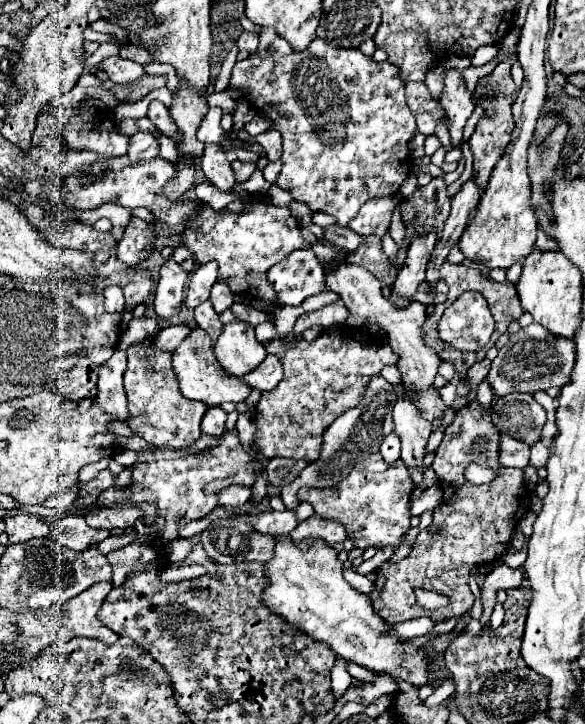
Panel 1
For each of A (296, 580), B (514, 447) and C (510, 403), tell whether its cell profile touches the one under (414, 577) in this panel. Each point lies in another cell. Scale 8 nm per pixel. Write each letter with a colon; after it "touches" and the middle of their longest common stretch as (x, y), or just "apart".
A: touches (376, 611)
B: touches (499, 460)
C: touches (493, 422)

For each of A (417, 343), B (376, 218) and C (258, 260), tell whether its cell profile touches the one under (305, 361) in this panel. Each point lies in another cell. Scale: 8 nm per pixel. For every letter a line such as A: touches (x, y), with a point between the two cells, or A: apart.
A: touches (393, 350)
B: apart
C: apart

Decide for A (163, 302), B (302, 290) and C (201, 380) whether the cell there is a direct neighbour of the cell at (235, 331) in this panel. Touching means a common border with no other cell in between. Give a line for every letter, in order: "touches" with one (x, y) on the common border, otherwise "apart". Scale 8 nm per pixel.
A: apart
B: apart
C: touches (220, 364)

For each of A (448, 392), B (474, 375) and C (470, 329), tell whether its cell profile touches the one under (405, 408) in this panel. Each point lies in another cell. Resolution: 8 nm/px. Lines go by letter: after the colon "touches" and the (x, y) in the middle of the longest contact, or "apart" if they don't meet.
A: apart
B: apart
C: apart

